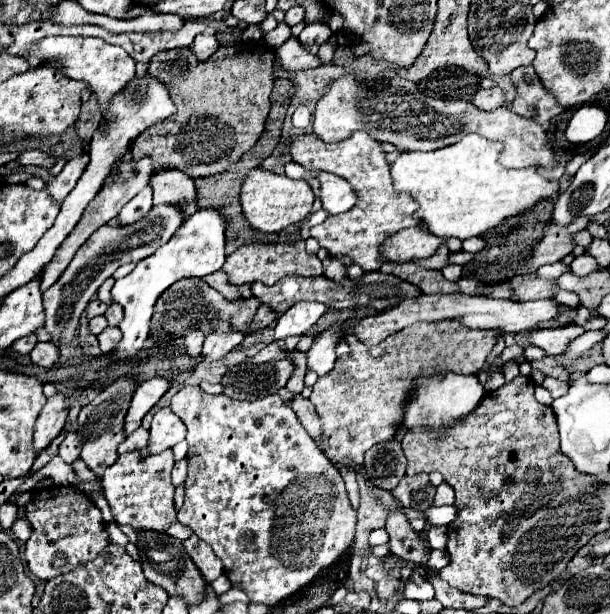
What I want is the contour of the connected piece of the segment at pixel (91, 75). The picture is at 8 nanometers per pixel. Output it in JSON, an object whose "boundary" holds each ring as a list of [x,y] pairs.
{"boundary":[[[63,36],[47,38],[35,44],[35,48],[31,48],[31,56],[43,58],[45,60],[43,64],[51,64],[63,74],[87,82],[89,88],[99,98],[99,106],[103,110],[107,108],[111,96],[115,92],[121,92],[123,86],[127,86],[127,82],[131,82],[131,78],[135,76],[135,60],[123,48],[111,46],[101,38],[63,38]]]}

